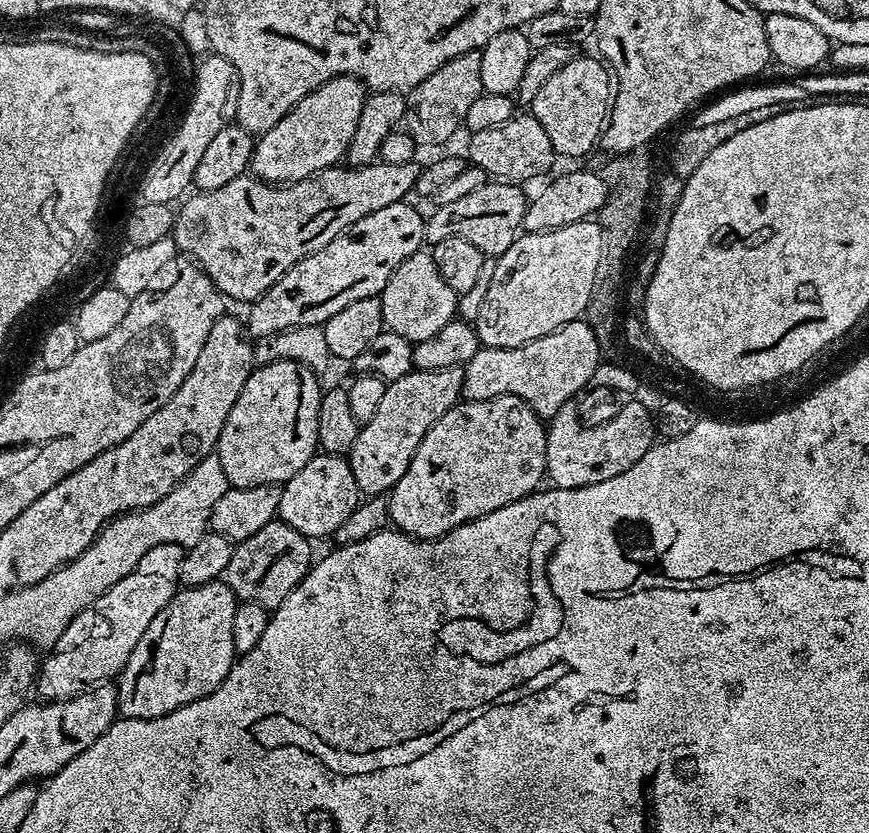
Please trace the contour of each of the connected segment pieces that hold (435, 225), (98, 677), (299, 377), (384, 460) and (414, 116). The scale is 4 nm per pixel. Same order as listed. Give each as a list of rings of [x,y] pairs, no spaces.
[[[489,182],[455,202],[433,207],[432,217],[429,215],[424,221],[425,241],[433,245],[442,242],[442,238],[466,238],[466,242],[478,246],[485,257],[501,256],[516,241],[528,208],[529,197],[524,196],[520,188],[523,187],[512,182]]]
[[[137,570],[107,588],[100,595],[98,609],[100,608],[100,616],[108,629],[66,649],[65,652],[56,652],[45,660],[43,657],[34,681],[34,692],[40,695],[37,697],[44,702],[68,700],[101,682],[119,677],[134,646],[138,646],[138,638],[142,638],[142,634],[146,632],[146,626],[150,626],[156,615],[172,601],[174,587],[172,588],[173,581],[169,580],[160,572]]]
[[[275,360],[251,369],[230,414],[226,414],[226,422],[214,449],[214,455],[222,466],[222,474],[226,474],[231,487],[283,485],[285,480],[294,478],[294,474],[298,474],[298,470],[302,470],[302,466],[317,455],[316,431],[322,387],[316,380],[319,380],[317,373],[293,360]]]
[[[463,367],[447,368],[437,372],[411,371],[388,384],[374,418],[366,422],[354,438],[354,446],[346,453],[346,459],[354,482],[365,497],[371,498],[391,492],[402,478],[422,438],[461,399],[460,388],[464,384]]]
[[[479,51],[467,52],[453,60],[447,60],[434,74],[422,78],[407,93],[404,101],[403,127],[412,135],[417,145],[440,144],[448,140],[461,127],[470,102],[484,92],[482,86],[482,64]]]

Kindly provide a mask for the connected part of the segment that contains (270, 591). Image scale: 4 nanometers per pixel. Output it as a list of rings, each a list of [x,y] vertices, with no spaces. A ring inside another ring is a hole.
[[[277,518],[270,521],[258,534],[239,541],[232,549],[232,557],[222,577],[236,595],[237,601],[254,602],[258,606],[275,610],[298,586],[314,563],[309,537],[303,536],[294,526]]]

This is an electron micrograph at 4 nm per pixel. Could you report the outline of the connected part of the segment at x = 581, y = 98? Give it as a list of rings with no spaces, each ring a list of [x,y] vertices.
[[[577,55],[554,78],[548,82],[532,99],[531,115],[546,130],[546,138],[550,138],[552,151],[560,156],[584,156],[593,147],[597,147],[600,134],[610,111],[610,101],[614,95],[614,80],[603,59],[595,55]]]

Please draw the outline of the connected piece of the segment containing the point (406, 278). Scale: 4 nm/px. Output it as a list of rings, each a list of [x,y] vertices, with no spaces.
[[[421,250],[403,260],[378,299],[385,329],[402,334],[402,338],[413,342],[438,334],[438,330],[442,330],[442,326],[449,324],[457,315],[458,293],[442,282],[442,274],[438,274],[438,266],[434,266],[434,258],[428,250]]]

